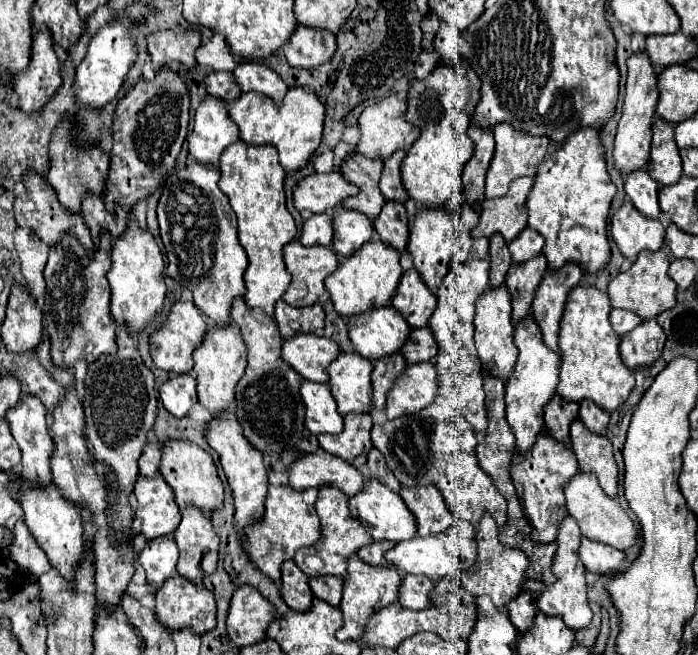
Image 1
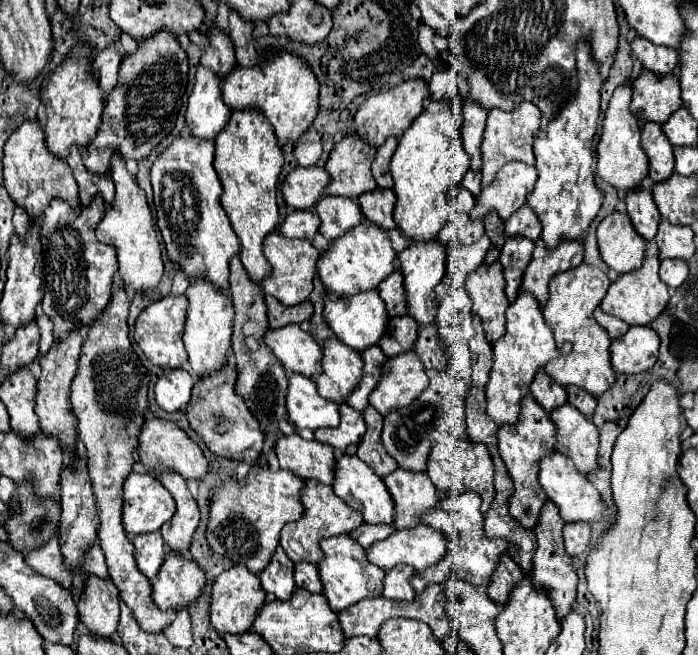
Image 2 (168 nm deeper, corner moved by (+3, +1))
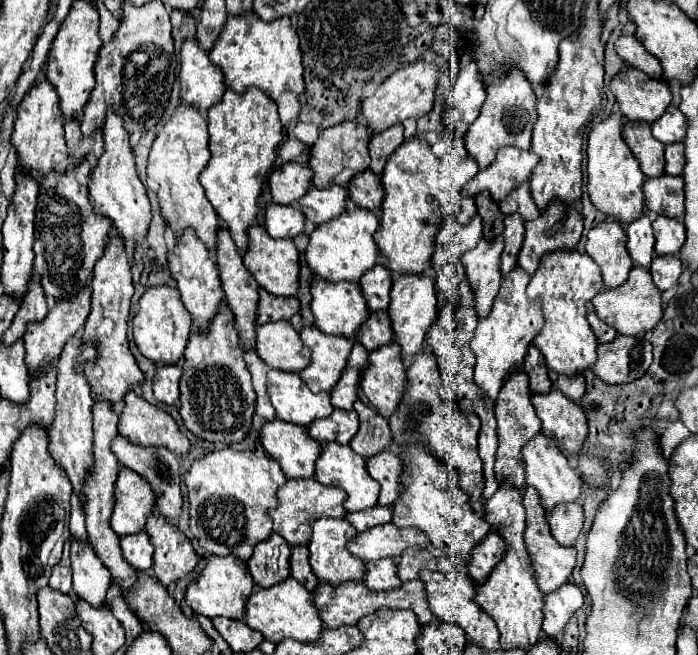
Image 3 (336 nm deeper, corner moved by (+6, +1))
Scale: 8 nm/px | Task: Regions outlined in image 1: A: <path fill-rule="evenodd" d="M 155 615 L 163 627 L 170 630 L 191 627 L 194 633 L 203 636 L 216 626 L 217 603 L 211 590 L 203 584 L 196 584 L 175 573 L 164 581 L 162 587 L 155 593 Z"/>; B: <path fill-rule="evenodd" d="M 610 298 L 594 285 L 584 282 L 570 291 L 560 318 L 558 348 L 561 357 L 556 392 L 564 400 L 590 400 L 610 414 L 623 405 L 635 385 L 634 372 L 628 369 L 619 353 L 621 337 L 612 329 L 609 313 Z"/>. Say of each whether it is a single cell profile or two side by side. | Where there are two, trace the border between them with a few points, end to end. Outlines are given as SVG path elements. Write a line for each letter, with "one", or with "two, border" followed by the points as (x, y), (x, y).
A: one
B: one

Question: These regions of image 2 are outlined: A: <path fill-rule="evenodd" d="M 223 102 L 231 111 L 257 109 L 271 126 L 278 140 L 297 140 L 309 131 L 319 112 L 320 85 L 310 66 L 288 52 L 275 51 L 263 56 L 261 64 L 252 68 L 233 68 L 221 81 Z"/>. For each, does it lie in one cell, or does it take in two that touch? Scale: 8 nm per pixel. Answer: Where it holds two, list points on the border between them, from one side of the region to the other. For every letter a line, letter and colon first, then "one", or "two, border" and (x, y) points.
A: one

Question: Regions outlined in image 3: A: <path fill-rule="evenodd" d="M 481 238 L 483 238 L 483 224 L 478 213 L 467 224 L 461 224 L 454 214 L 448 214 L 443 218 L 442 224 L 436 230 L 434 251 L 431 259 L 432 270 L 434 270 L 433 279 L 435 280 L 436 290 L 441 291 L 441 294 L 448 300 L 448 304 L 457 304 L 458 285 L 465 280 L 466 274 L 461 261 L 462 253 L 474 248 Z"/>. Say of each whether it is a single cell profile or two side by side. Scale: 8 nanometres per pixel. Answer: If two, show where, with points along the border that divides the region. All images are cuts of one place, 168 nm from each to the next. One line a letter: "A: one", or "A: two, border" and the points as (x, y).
A: one

